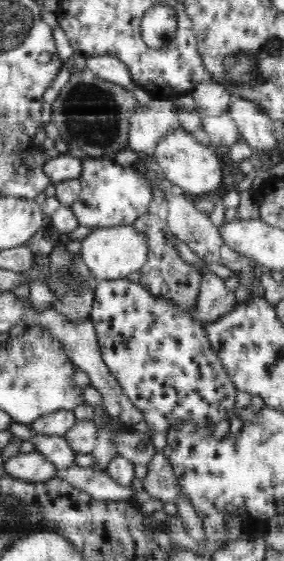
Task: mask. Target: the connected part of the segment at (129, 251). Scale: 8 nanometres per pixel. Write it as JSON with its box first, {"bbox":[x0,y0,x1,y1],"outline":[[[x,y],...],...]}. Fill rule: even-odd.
{"bbox":[81,225,148,281],"outline":[[[132,225],[111,228],[96,227],[92,230],[81,242],[81,257],[98,281],[125,278],[132,272],[140,271],[148,260],[148,239],[146,239],[146,235],[134,230]]]}

